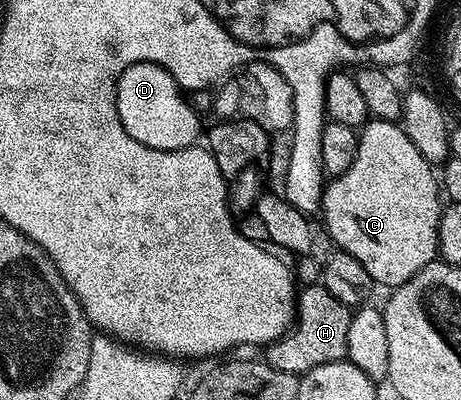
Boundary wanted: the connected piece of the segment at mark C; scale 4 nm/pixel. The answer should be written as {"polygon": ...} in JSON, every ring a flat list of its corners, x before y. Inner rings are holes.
{"polygon":[[371,118,361,128,356,149,356,161,348,173,333,176,325,184,320,208,321,222,329,233,333,246,340,251,352,253,364,269,374,278,375,284,393,289,404,285,420,269,435,262,438,255,438,217,442,213,443,204,440,199,440,183,436,178,435,168,408,141,401,126,397,122,389,123,383,119]]}

